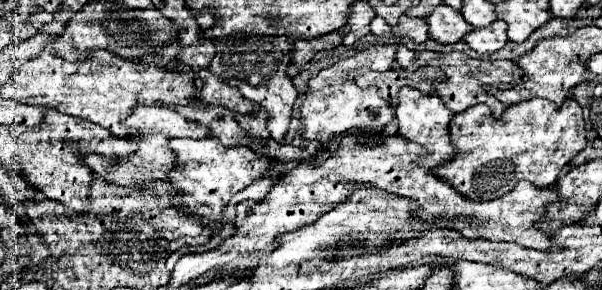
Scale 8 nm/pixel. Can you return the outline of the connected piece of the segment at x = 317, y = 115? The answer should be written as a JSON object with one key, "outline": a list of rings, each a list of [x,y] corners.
{"outline":[[[395,45],[379,47],[375,51],[359,51],[357,55],[337,61],[332,66],[323,69],[309,81],[306,101],[300,107],[303,124],[303,138],[308,141],[327,143],[339,134],[350,130],[362,129],[371,135],[381,133],[384,126],[395,118],[395,109],[380,97],[378,88],[373,86],[361,89],[355,83],[357,75],[367,71],[387,71],[395,65]]]}

